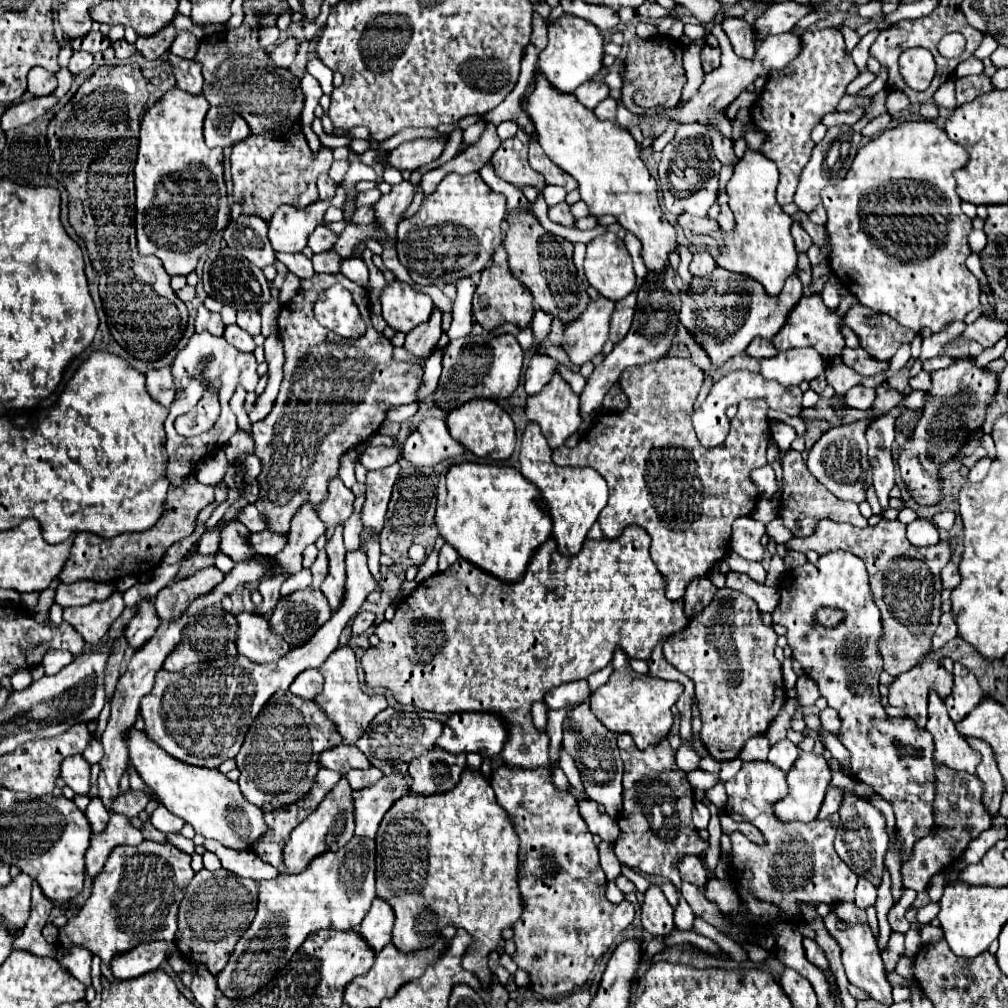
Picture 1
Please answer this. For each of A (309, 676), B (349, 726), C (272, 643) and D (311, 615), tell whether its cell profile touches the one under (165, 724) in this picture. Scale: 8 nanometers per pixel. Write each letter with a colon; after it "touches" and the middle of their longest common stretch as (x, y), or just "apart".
A: touches (298, 676)
B: touches (327, 657)
C: touches (262, 663)
D: touches (314, 633)

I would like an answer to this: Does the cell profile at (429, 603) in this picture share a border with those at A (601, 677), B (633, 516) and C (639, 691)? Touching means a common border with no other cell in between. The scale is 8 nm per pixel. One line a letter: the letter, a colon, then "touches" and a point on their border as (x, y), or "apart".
A: touches (598, 670)
B: touches (649, 554)
C: touches (622, 651)

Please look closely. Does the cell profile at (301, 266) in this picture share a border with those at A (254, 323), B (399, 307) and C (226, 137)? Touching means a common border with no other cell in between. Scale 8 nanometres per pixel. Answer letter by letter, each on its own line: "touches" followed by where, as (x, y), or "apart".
A: apart
B: apart
C: apart

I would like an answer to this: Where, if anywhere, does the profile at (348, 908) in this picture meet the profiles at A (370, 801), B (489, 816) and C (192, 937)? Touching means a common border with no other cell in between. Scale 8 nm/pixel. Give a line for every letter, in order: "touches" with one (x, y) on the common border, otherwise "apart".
A: touches (364, 837)
B: touches (375, 867)
C: touches (256, 908)

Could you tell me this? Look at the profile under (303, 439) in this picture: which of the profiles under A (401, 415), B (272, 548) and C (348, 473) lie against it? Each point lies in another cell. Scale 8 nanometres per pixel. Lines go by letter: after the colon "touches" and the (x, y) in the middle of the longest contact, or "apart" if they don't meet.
A: touches (396, 406)
B: touches (277, 531)
C: touches (341, 457)

